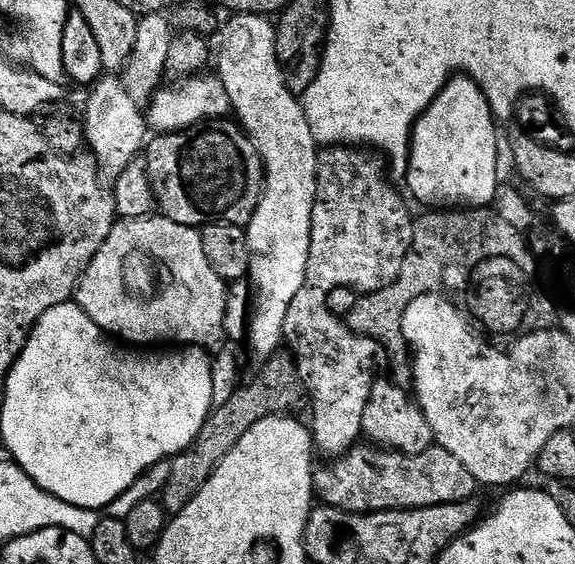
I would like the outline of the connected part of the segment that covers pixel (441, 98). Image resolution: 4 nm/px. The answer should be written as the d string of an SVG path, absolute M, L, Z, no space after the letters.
M456 74L420 114L411 131L406 191L431 210L486 208L496 203L499 184L499 132L489 102L472 76Z

